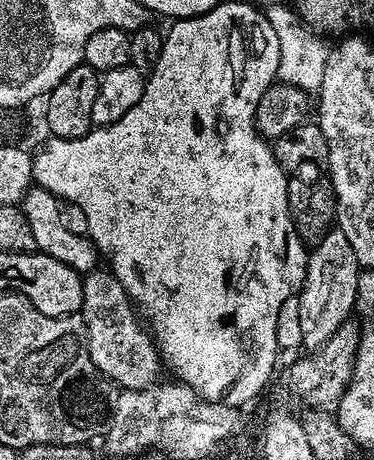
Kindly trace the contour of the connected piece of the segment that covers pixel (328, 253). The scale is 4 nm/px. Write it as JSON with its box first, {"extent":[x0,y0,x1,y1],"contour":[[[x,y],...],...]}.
{"extent":[296,228,358,351],"contour":[[[330,228],[323,240],[312,246],[305,263],[305,281],[296,296],[306,350],[316,351],[325,346],[342,323],[350,320],[357,304],[358,276],[357,256],[351,251],[351,243],[347,243],[347,235],[339,228]]]}

